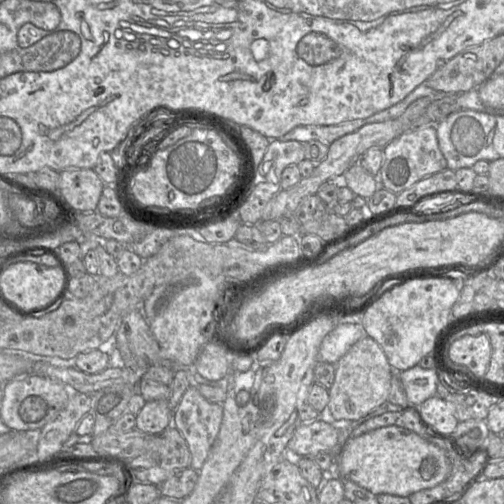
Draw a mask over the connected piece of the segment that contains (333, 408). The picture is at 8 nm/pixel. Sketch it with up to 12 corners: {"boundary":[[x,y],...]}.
{"boundary":[[374,339],[335,364],[327,405],[358,420],[388,401],[393,371]]}

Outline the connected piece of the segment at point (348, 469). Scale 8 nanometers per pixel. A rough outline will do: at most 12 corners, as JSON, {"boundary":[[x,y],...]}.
{"boundary":[[396,425],[350,438],[339,475],[409,497],[442,483],[450,459]]}

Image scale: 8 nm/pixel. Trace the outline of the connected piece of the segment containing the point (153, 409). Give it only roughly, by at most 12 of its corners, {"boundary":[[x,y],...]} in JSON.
{"boundary":[[168,400],[147,401],[136,429],[159,435],[172,424]]}

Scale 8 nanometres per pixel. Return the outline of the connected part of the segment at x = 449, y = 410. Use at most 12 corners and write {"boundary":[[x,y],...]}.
{"boundary":[[438,395],[418,406],[423,421],[450,436],[458,425],[453,407]]}

